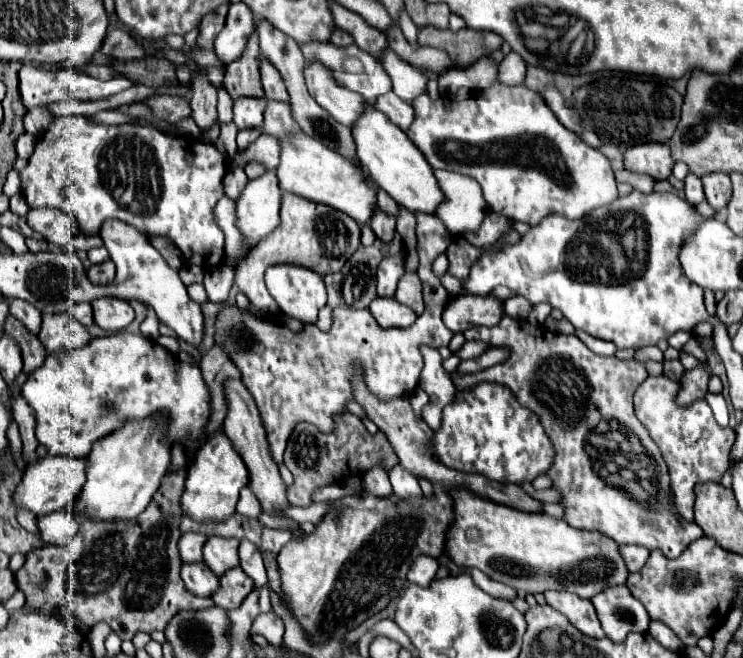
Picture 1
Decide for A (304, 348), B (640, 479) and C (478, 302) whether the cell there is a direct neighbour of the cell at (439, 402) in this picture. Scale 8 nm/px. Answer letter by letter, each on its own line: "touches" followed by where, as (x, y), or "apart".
A: touches (423, 360)
B: touches (454, 383)
C: apart

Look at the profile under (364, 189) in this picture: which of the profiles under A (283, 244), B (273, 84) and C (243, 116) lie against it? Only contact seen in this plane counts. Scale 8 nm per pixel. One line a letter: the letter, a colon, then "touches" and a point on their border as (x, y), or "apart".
A: touches (325, 204)
B: touches (279, 101)
C: touches (263, 113)

